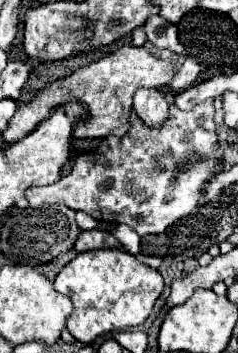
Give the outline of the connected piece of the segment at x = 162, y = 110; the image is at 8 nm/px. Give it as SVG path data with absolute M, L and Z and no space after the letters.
M137 90L133 108L149 128L159 128L169 114L169 104L159 90Z

